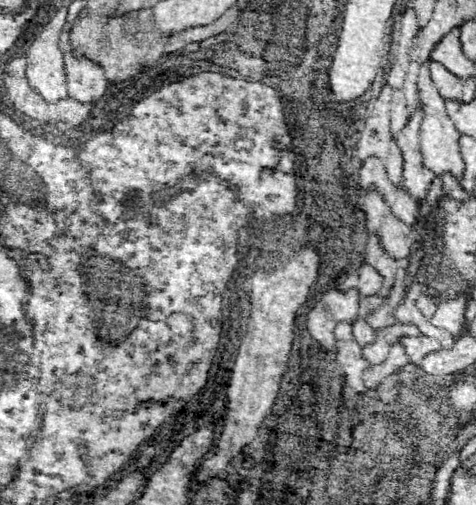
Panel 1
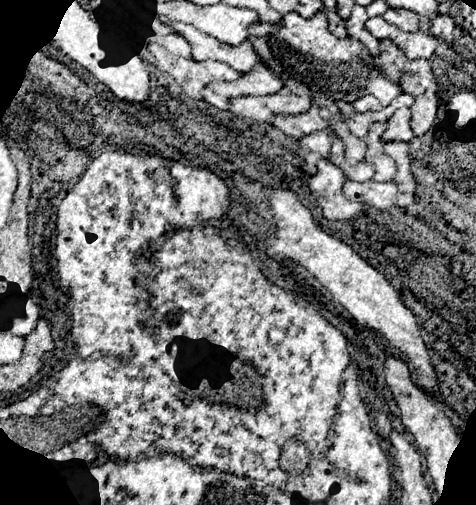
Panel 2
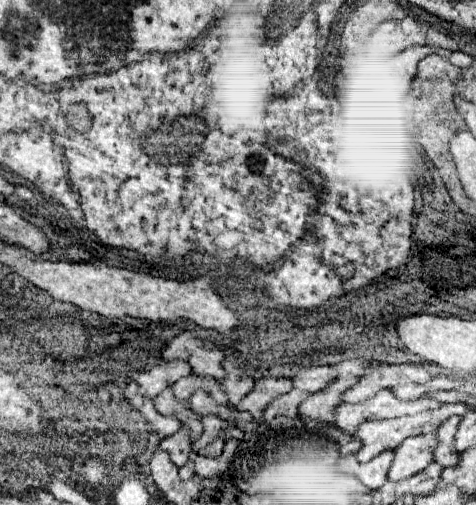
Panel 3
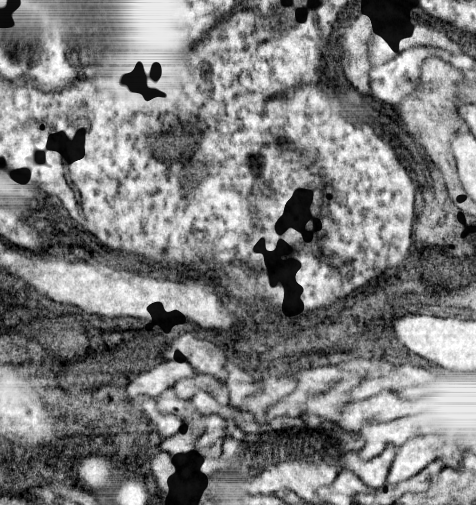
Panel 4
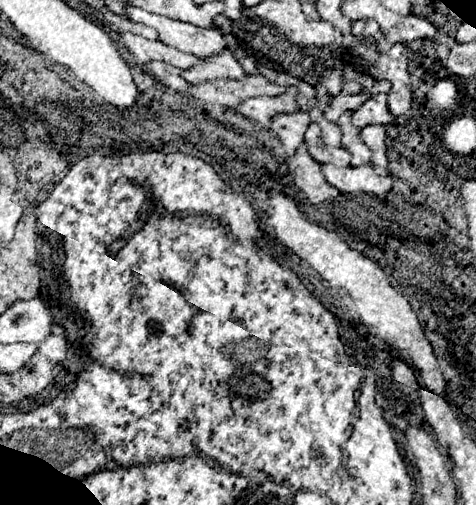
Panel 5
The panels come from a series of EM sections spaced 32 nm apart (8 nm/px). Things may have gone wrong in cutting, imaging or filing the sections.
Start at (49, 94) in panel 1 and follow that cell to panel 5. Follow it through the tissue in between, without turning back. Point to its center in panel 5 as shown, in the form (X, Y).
(6, 358)

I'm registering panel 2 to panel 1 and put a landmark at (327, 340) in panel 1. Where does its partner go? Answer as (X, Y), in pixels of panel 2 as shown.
(355, 209)

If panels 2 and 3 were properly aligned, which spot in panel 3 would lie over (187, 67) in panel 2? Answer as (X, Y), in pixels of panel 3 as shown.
(384, 378)

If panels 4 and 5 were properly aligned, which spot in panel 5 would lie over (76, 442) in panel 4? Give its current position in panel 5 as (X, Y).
(462, 170)

